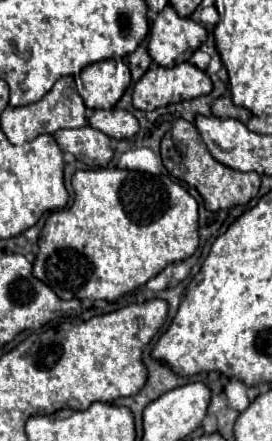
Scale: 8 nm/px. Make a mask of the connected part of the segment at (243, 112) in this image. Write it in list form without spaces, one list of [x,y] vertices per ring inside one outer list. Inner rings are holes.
[[[229,96],[217,98],[217,100],[213,102],[211,110],[213,110],[213,114],[215,114],[217,118],[235,118],[235,120],[241,120],[243,124],[247,124],[247,120],[251,118],[251,112],[249,112],[247,108],[235,106]]]

